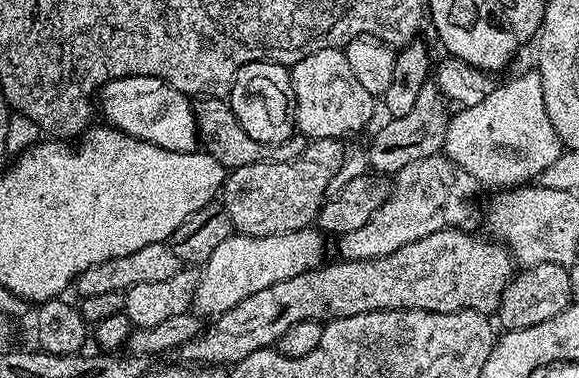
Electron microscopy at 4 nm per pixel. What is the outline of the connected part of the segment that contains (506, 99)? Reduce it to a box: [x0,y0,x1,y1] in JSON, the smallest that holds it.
[443,72,561,187]

